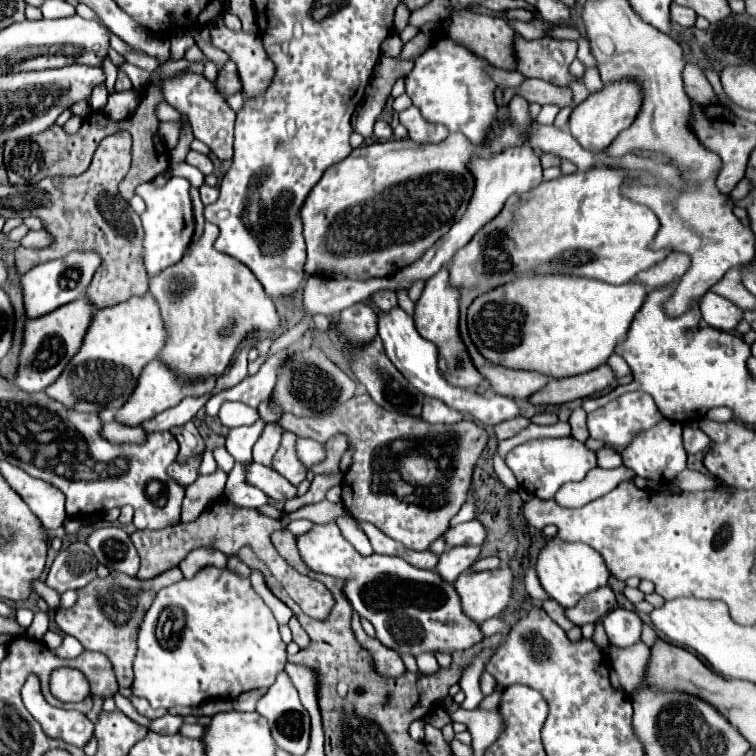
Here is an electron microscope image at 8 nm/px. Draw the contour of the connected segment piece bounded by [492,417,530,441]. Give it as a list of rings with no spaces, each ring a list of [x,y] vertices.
[[[520,417],[520,419],[508,419],[504,423],[498,423],[492,431],[494,431],[494,437],[498,441],[502,441],[502,439],[508,439],[508,437],[516,435],[520,429],[524,429],[528,425],[530,425],[530,421],[526,417]]]

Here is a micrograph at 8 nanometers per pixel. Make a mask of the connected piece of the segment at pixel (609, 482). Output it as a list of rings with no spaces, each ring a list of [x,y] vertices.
[[[594,467],[582,481],[578,483],[568,483],[556,493],[556,501],[562,507],[582,507],[608,491],[616,489],[624,481],[632,481],[634,471],[628,467],[616,467],[616,469],[602,469]]]

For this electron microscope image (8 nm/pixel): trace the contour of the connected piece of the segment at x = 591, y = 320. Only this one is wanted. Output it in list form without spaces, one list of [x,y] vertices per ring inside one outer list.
[[[526,275],[474,299],[468,309],[468,331],[478,351],[496,365],[538,371],[556,379],[580,375],[604,365],[610,359],[616,345],[626,337],[646,295],[648,289],[642,283],[608,285],[598,279],[578,275]]]

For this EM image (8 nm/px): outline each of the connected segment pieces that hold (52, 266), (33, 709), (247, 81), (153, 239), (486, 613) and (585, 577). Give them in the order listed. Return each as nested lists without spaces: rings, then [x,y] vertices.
[[[72,251],[66,257],[46,261],[46,263],[32,267],[28,273],[22,275],[26,315],[30,319],[34,319],[34,317],[40,317],[44,313],[54,311],[54,309],[58,309],[70,301],[80,299],[86,293],[98,267],[100,267],[100,255],[96,251]]]
[[[34,675],[28,677],[28,681],[22,687],[22,701],[30,715],[42,725],[48,737],[62,739],[80,749],[92,739],[94,723],[80,711],[66,711],[48,705],[40,691],[40,683]]]
[[[224,11],[212,21],[210,35],[212,35],[212,43],[214,43],[218,49],[226,51],[226,53],[230,55],[230,59],[238,65],[238,73],[240,73],[244,97],[250,99],[250,97],[262,95],[262,93],[270,87],[270,83],[272,83],[272,79],[274,79],[274,75],[276,75],[276,67],[274,67],[274,63],[268,59],[268,55],[266,55],[266,51],[264,51],[262,37],[260,37],[258,33],[254,33],[254,31],[248,31],[248,33],[246,33],[246,31],[232,31],[232,29],[228,29],[228,27],[224,25]]]
[[[170,177],[164,187],[156,187],[154,183],[144,183],[138,187],[140,191],[138,195],[146,201],[146,211],[142,213],[142,227],[144,227],[144,267],[148,277],[154,277],[164,267],[178,263],[192,241],[194,213],[188,189],[190,181],[184,177]]]
[[[508,565],[484,573],[462,573],[454,587],[462,599],[464,613],[484,623],[508,609],[514,595],[514,573]]]
[[[550,539],[540,551],[536,573],[546,593],[562,607],[574,607],[580,597],[608,583],[610,577],[608,569],[604,567],[604,559],[592,547],[588,547],[586,543],[558,543],[558,539]]]

